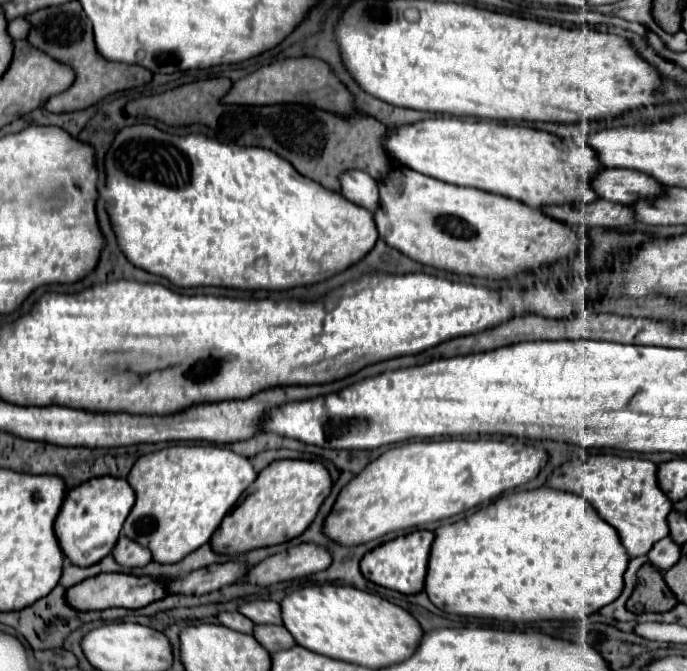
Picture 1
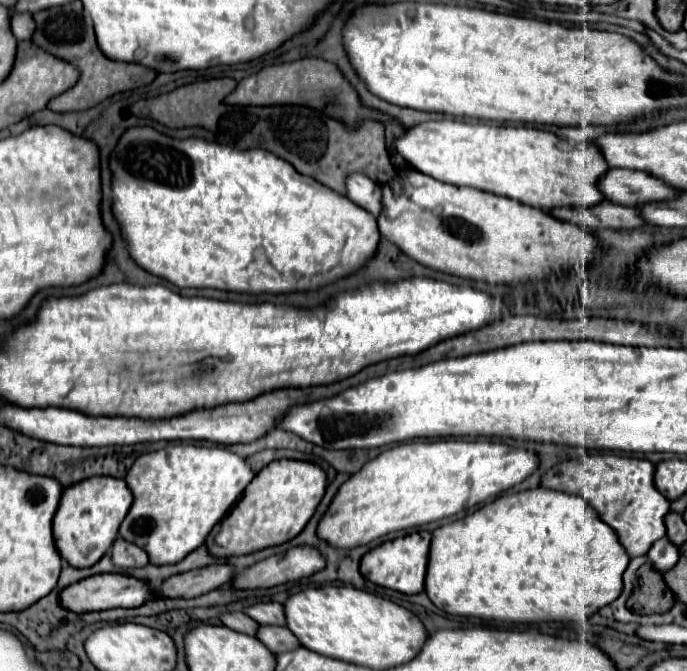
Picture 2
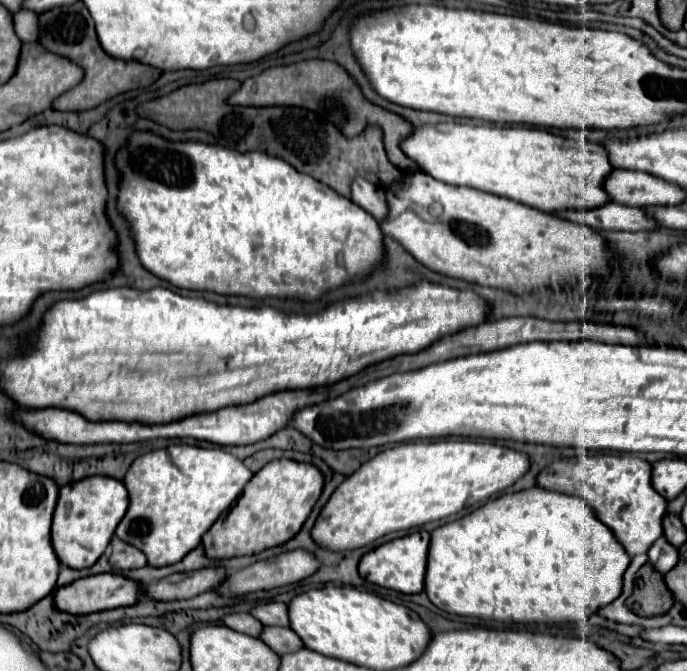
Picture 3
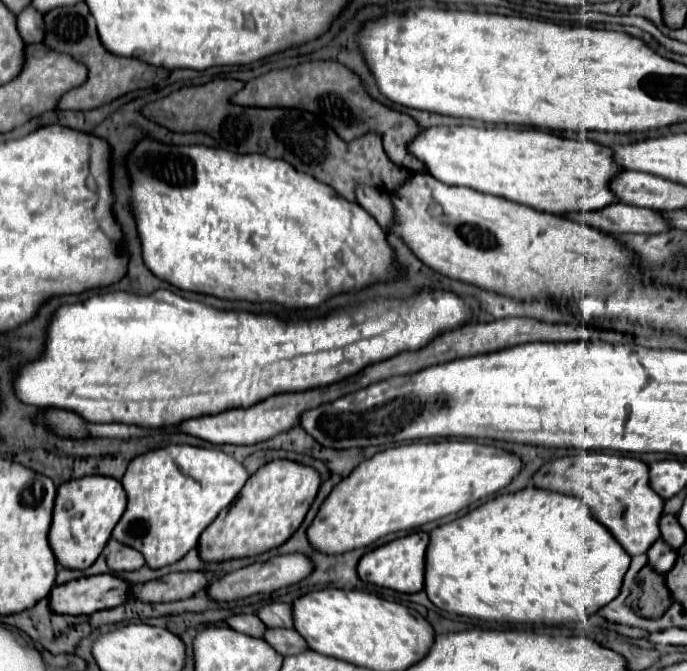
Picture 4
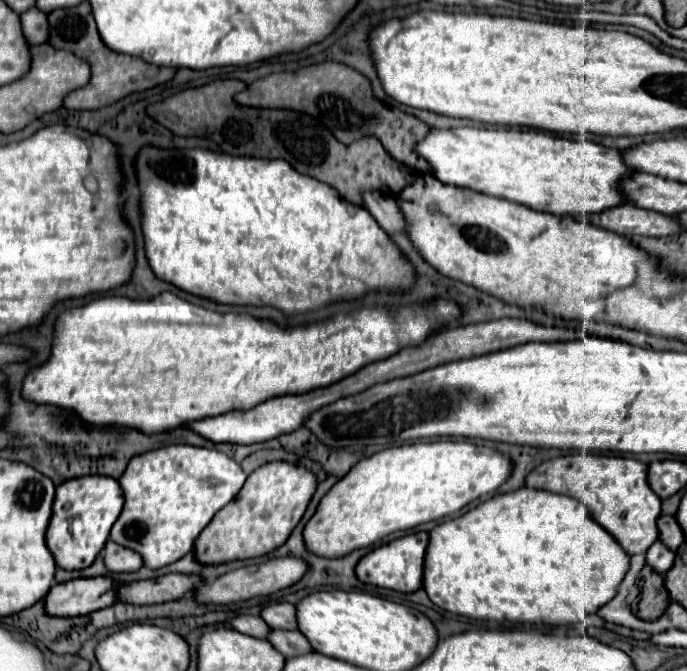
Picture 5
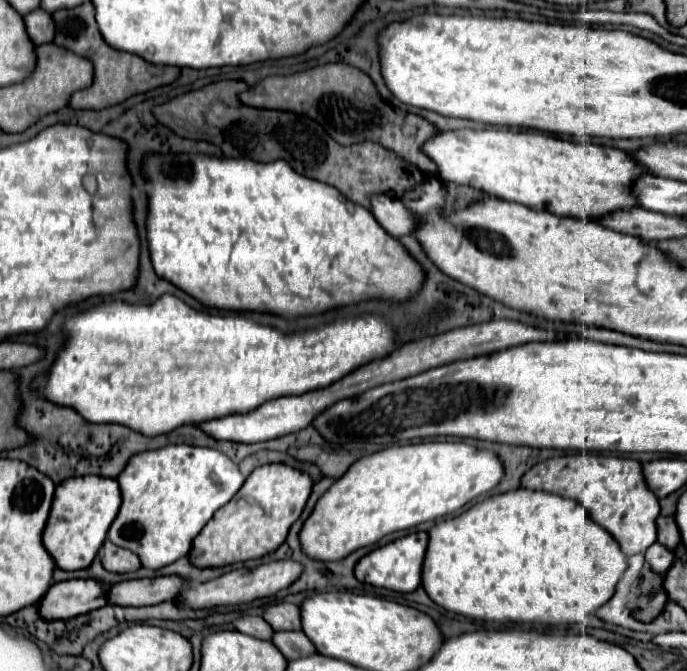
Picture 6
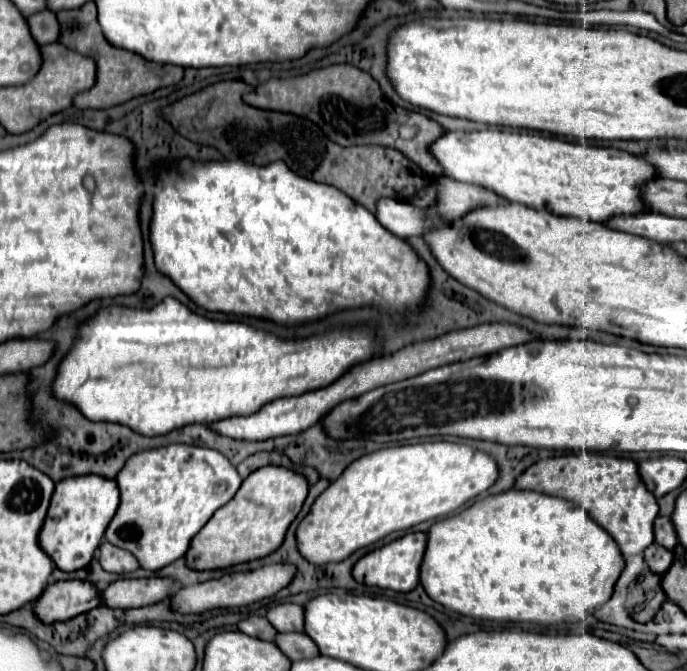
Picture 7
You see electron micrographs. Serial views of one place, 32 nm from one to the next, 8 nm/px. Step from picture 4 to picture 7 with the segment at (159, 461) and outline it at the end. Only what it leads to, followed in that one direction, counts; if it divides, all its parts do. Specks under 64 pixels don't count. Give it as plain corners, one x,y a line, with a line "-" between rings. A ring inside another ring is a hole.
170,444
164,448
152,448
130,456
124,468
118,472
116,484
120,490
120,504
112,522
106,528
104,538
110,544
116,544
118,548
132,552
140,568
156,572
186,554
190,540
220,506
230,502
230,498
240,488
242,478
238,476
236,468
228,462
228,458
212,448

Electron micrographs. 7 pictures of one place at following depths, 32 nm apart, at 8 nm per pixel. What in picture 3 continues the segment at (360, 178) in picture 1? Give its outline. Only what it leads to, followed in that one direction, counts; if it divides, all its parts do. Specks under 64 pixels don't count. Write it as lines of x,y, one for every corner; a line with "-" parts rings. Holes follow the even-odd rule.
356,178
352,182
352,200
370,212
378,222
388,214
388,204
384,204
384,188
374,186
364,178

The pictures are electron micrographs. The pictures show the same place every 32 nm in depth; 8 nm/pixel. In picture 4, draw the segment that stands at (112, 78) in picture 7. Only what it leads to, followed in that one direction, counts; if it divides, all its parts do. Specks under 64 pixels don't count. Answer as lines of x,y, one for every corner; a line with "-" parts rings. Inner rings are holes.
78,2
74,6
64,6
64,8
56,8
52,12
48,12
44,16
46,22
46,38
44,44
56,52
66,52
72,54
78,62
88,66
88,80
80,86
74,88
70,92
66,92
58,104
60,110
92,110
98,106
104,106
132,90
142,90
148,86
158,84
162,78
166,78
170,72
144,64
142,60
136,58
124,58
124,56
112,56
98,38
96,32
96,24
94,18
88,10
86,2

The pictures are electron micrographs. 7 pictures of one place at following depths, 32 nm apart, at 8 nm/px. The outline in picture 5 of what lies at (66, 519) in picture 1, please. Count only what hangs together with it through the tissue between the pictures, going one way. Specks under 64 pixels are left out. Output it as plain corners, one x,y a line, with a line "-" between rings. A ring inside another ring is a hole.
82,476
76,480
66,480
56,488
52,520
46,532
48,550
56,556
56,564
64,570
84,570
88,568
104,542
108,540
110,528
120,516
124,506
124,496
118,480
108,476

